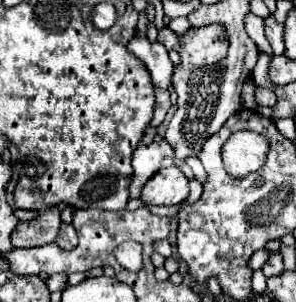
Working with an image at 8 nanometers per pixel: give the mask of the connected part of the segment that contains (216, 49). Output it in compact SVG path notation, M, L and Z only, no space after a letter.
M213 24L203 28L191 28L183 38L175 36L169 28L159 32L159 42L165 48L175 48L181 54L181 64L173 72L173 84L178 94L177 105L187 103L187 82L195 66L213 66L225 58L229 40L225 38L225 26Z

